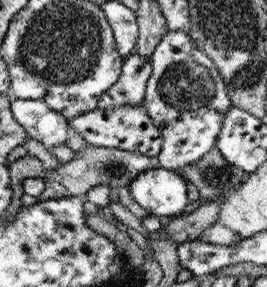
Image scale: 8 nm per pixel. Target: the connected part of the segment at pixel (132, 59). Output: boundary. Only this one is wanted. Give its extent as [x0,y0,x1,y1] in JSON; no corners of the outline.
[98,53,152,110]

